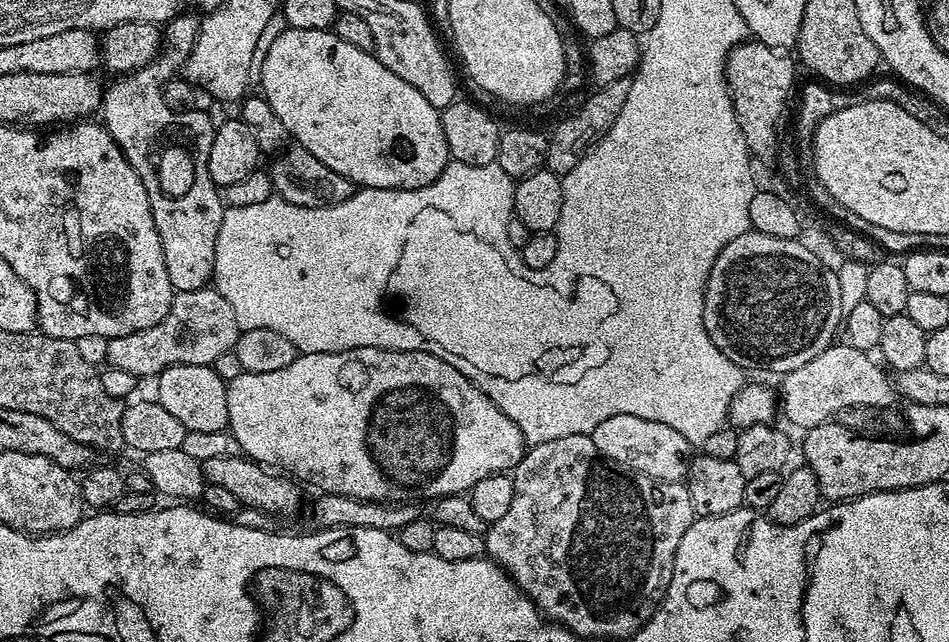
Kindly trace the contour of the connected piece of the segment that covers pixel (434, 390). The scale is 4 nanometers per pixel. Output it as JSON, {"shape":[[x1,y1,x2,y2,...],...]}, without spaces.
{"shape":[[362,348,345,352,309,352,297,355,290,366,282,370,270,370,270,374,254,374,243,372,238,378,227,381,226,410,228,411,227,431,231,432,238,442,241,453,257,464,275,466,297,481,309,480,321,493,342,494,359,500,369,500,379,504,398,504,401,502,435,502,443,496,459,496,467,493,474,482,482,482,482,478,490,478,490,474,507,473,515,469,516,463,522,459,526,451,524,435,498,406,477,386,466,374,446,362,433,352,418,350,398,350]]}

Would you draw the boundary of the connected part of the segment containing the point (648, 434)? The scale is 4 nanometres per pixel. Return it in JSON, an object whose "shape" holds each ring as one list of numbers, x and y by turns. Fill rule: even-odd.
{"shape":[[616,414,606,418,590,433,598,452,613,464,637,475,660,481,683,481,694,459,694,446,665,423,652,422,630,414]]}

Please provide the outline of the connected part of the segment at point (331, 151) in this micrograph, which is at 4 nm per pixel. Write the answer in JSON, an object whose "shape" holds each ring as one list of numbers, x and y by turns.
{"shape":[[285,27,283,31,273,38,272,45,269,48,267,45,263,49,262,59,258,64,258,84,260,80,261,89,259,88,259,91,262,93,264,101,270,106,270,110,274,110,278,122,282,122,285,133,289,137,292,135,291,139,295,143,301,144,306,150,310,150,310,154,314,154,314,158,318,158,318,162,322,162,322,166,330,166,330,170,338,170,338,174,350,178,353,185,360,188,414,190,415,188,430,186,442,174,450,161,450,157,446,146,446,134,442,134,441,109,430,106,430,102,426,102,426,98,422,98,422,94,418,94,418,90,414,90,414,86,410,86,410,82,402,82,402,78,398,78,398,74,386,70,386,66,382,66,382,62,372,52,358,50,358,46,350,46,350,42,342,42,342,38,338,38,335,31,298,30,289,27]]}

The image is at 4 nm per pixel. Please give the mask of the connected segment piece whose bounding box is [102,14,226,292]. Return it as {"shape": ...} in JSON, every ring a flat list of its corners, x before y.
{"shape":[[185,14,176,16,173,20,169,20,162,32,162,47,159,54,150,61,146,66,139,68,137,72,130,72,121,75,111,85,105,87,104,99,102,101,102,123,107,128,110,135,114,138,114,142,118,142,118,146,122,150,122,154,126,158,126,162,134,170,134,174,138,174,138,178,142,182,142,186,146,186,146,194,150,198,150,210,154,214,154,226,158,230,158,238,162,242,162,258,166,258,166,274,170,274,170,282,176,292,185,292,186,290,198,290,199,288,209,287,212,280,212,271,214,270,214,246,218,246,218,230,222,226,222,218,224,217,225,203,222,199,221,189,210,178,210,142,214,138,216,129,212,128,210,118,204,110,193,110,191,112,175,112,170,110,170,106,166,106,166,98,164,97,164,85,173,79,183,69,186,58,190,54,190,50,194,46,194,42,198,38,198,30,200,29,200,20,195,15]]}

